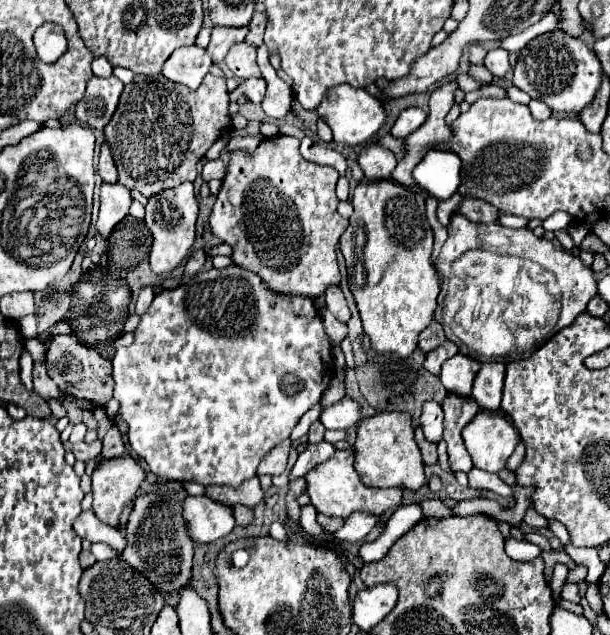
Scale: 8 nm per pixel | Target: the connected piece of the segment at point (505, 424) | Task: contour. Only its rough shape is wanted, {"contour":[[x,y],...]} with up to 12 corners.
{"contour":[[480,410],[462,438],[474,466],[494,474],[520,442],[506,416]]}

